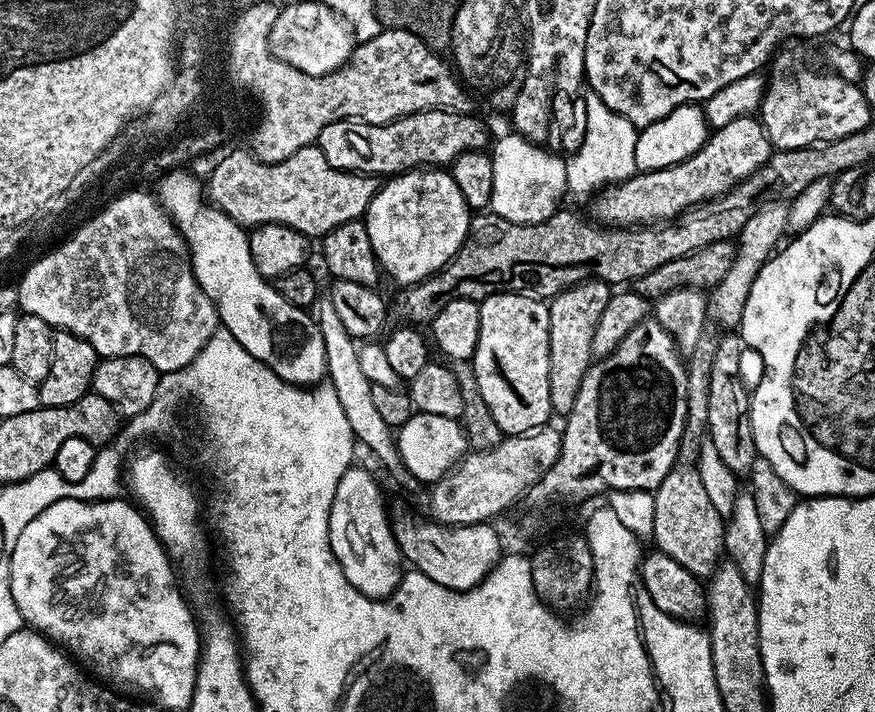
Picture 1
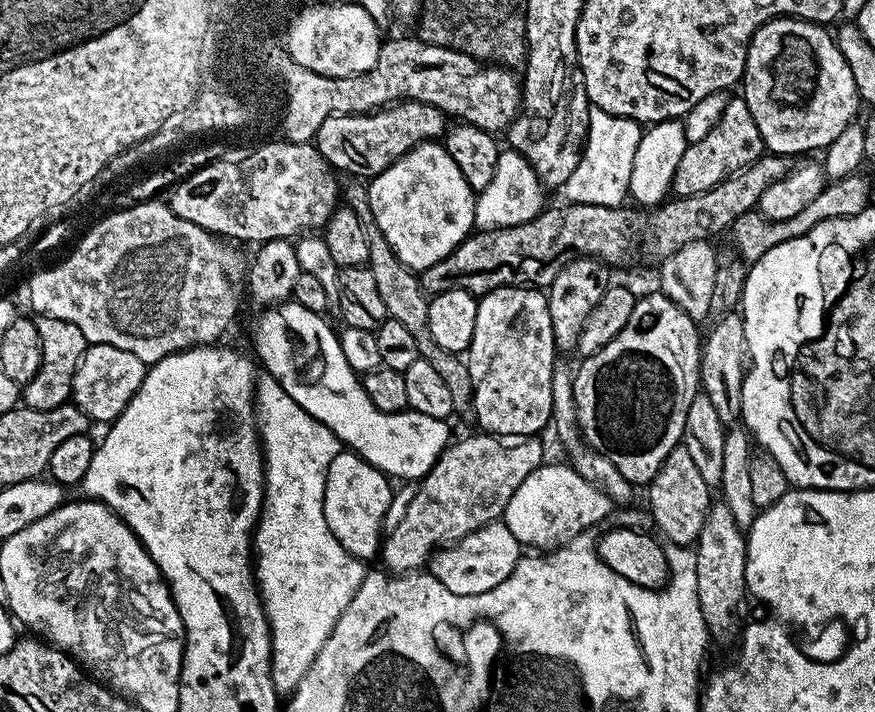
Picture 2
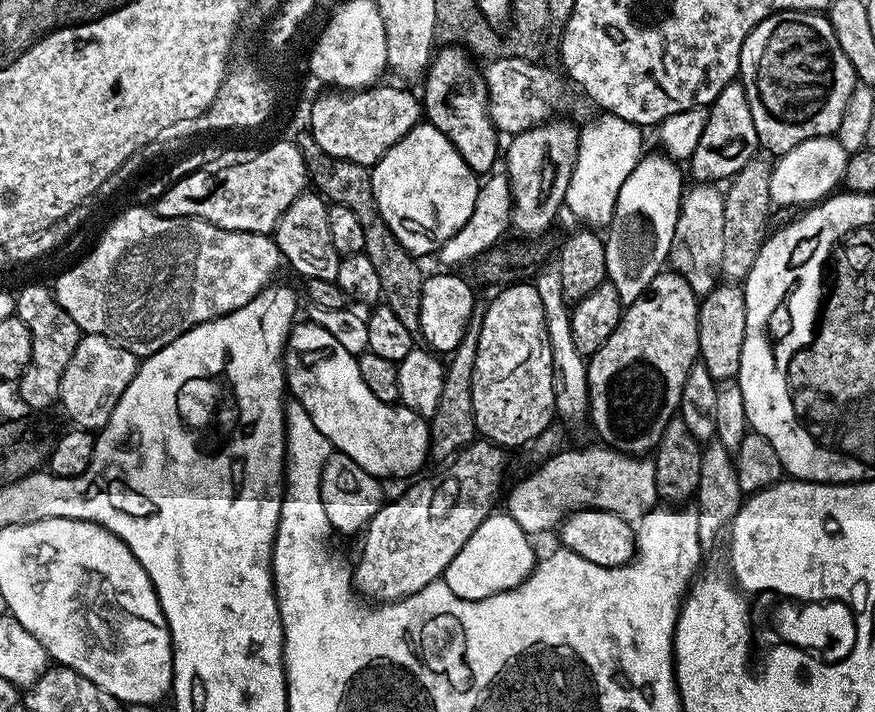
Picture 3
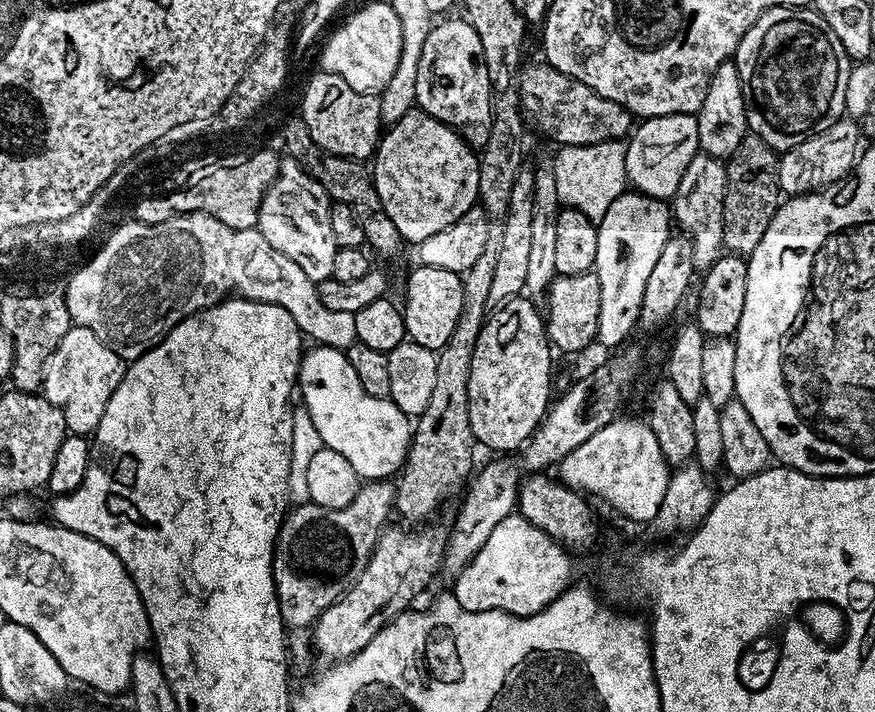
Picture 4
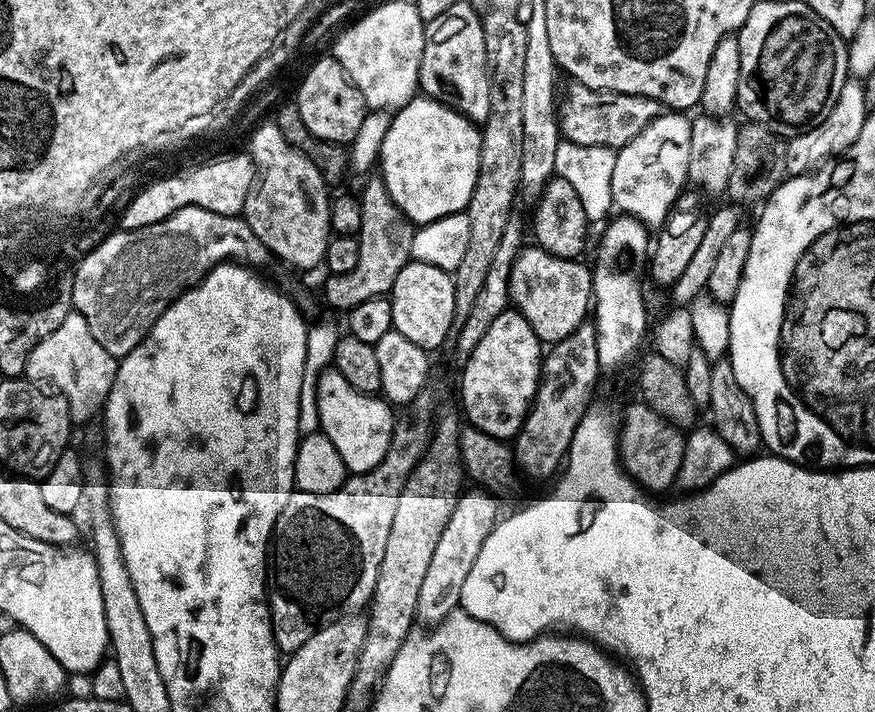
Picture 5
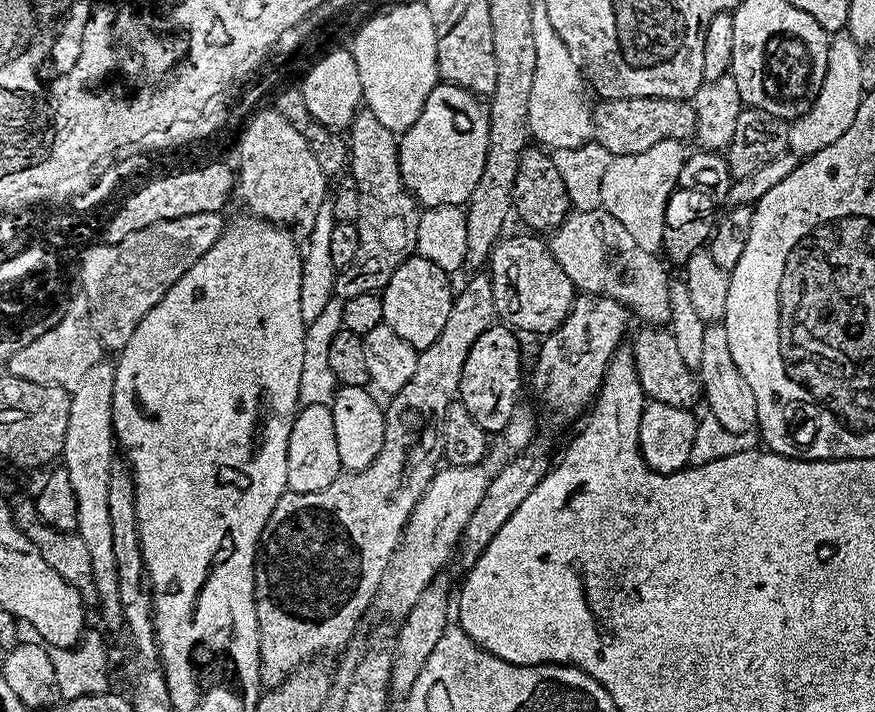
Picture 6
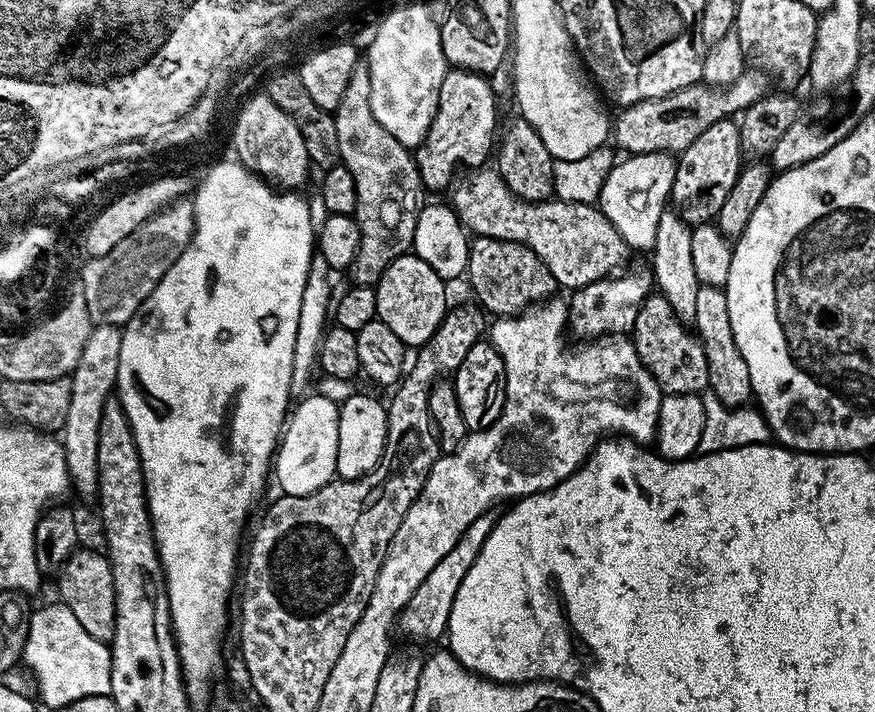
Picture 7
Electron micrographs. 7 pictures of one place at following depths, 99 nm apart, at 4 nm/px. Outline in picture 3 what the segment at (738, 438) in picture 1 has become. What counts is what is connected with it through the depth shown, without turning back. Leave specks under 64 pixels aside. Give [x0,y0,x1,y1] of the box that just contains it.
[698,282,746,382]

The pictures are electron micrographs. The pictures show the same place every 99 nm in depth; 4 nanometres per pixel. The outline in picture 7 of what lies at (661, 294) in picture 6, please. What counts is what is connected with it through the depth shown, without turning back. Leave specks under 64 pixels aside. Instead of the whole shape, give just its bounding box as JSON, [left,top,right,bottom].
[450,166,632,290]

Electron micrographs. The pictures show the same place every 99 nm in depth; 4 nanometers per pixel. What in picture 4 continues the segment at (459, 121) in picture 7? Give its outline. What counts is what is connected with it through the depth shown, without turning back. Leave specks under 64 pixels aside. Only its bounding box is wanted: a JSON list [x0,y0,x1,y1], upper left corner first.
[370,110,480,242]

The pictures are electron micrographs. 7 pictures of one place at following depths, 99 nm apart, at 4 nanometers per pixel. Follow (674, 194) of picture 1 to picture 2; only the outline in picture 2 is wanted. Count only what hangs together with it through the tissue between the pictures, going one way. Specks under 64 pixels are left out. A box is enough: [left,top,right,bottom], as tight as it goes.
[671,95,764,198]

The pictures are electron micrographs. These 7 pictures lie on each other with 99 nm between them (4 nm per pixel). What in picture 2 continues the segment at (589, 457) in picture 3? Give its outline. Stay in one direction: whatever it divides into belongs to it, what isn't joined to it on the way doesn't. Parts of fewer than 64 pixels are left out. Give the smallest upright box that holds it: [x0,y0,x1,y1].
[502,462,614,552]

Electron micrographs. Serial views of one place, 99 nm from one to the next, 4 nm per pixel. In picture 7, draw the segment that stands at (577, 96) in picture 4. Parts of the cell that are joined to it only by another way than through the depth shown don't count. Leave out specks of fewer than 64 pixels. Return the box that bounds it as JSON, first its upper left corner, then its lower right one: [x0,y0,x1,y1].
[610,70,770,156]

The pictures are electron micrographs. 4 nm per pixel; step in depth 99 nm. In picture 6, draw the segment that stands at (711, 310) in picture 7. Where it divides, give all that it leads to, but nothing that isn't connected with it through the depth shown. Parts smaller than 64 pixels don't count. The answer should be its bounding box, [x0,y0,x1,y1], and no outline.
[698,322,758,434]

